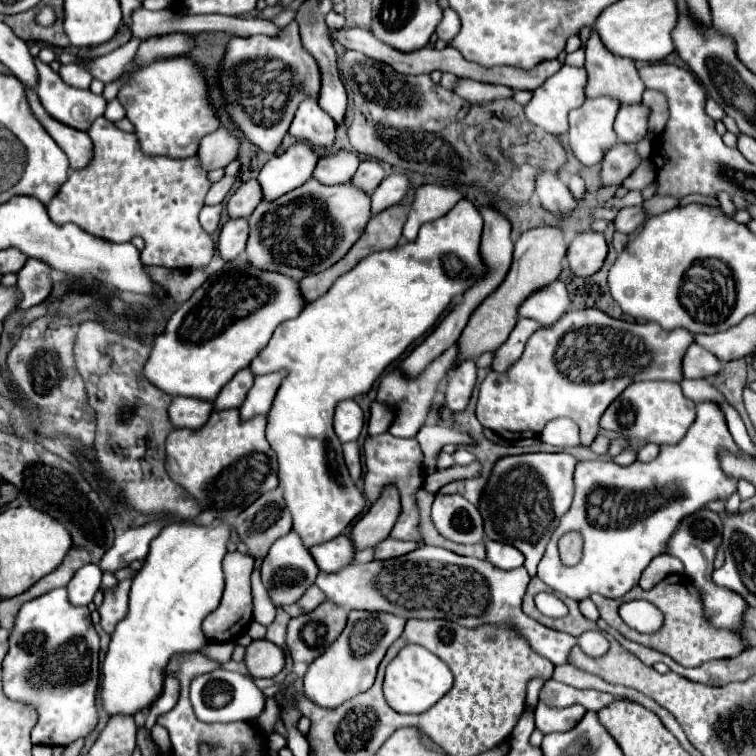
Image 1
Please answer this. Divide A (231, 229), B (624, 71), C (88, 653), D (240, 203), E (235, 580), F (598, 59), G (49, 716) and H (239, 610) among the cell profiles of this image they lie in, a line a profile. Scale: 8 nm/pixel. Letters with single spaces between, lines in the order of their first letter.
A
B F
C G
D
E H

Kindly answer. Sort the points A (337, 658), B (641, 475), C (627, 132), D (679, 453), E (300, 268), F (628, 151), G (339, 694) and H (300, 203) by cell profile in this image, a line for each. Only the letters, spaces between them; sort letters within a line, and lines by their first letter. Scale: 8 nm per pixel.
A G
B D
C
E H
F

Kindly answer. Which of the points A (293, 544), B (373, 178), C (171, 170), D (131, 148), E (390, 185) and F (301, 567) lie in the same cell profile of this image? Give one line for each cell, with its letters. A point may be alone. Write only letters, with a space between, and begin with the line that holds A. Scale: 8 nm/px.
A F
B
C D
E

